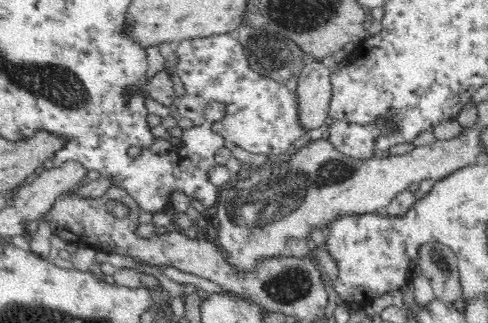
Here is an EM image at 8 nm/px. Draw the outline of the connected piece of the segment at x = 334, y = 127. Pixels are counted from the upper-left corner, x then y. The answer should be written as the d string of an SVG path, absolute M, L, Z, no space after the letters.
M377 117L372 124L360 126L353 122L334 120L325 137L339 153L350 158L367 159L374 154L374 142L380 135L395 133L397 126L389 118Z

